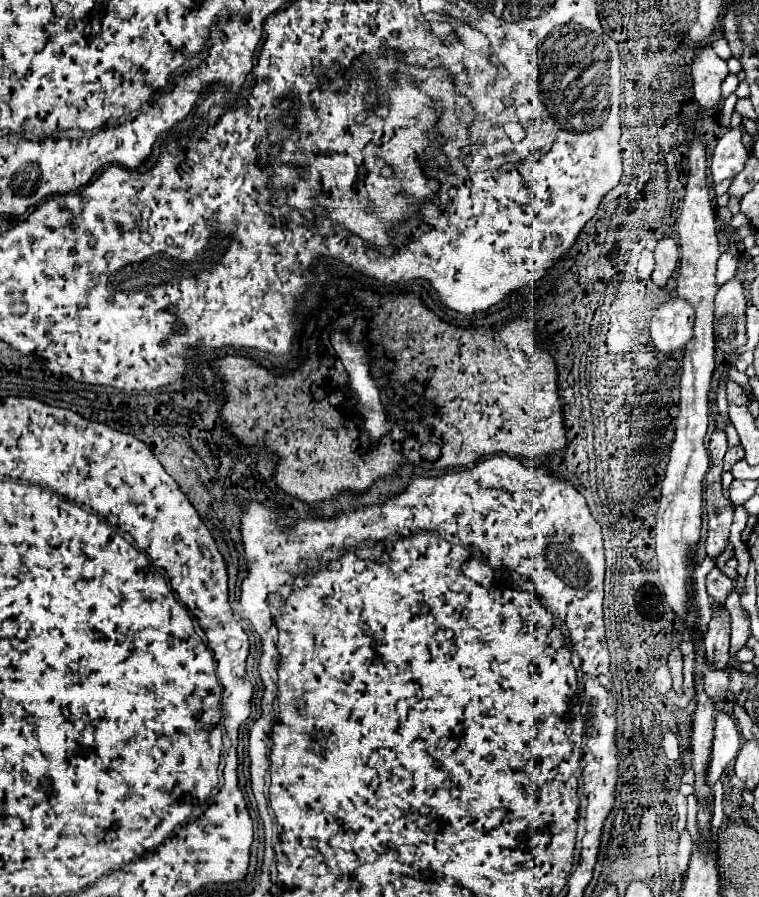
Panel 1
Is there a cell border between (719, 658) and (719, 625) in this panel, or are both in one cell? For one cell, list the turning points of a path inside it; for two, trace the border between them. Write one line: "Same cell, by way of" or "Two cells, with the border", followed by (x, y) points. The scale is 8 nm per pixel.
Same cell, by way of (721, 635)

